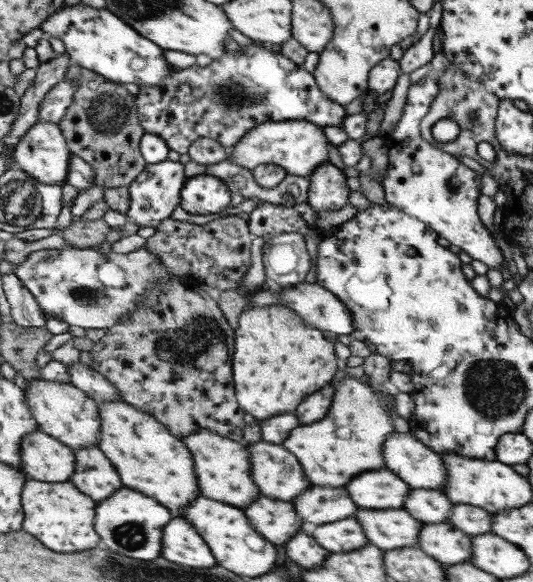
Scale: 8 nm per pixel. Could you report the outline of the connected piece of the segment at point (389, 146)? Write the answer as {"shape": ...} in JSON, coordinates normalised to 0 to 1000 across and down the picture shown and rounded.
{"shape":[[[807,125],[769,149],[765,170],[758,179],[760,192],[741,220],[724,234],[722,239],[709,241],[702,256],[709,261],[724,261],[730,277],[726,280],[724,301],[715,311],[724,330],[726,349],[771,371],[803,385],[827,409],[835,409],[844,419],[859,423],[891,447],[901,447],[917,460],[936,466],[940,454],[947,454],[947,443],[925,411],[914,388],[902,381],[897,366],[899,338],[904,335],[904,299],[899,301],[891,292],[884,292],[857,275],[859,268],[848,263],[835,263],[831,256],[820,254],[792,232],[792,206],[805,196],[812,175],[827,160],[827,141],[822,127]]]}

